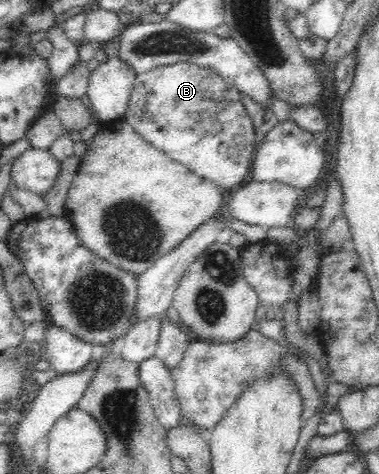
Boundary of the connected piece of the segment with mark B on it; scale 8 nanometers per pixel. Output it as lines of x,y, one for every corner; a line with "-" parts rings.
175,62
136,76
123,119
155,149
167,153
199,177
215,182
226,192
247,177
256,149
256,128
241,103
241,95
235,85
227,84
209,68
191,62

